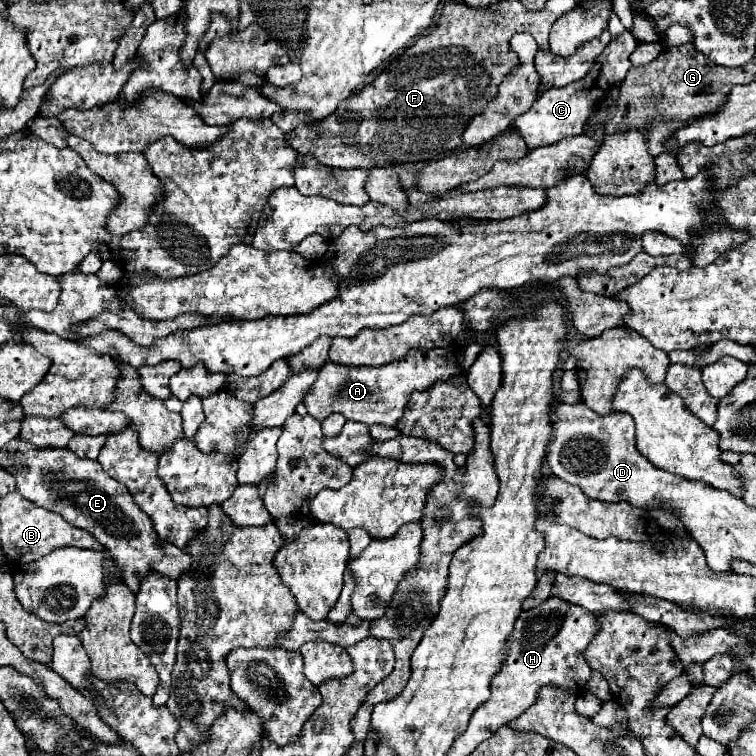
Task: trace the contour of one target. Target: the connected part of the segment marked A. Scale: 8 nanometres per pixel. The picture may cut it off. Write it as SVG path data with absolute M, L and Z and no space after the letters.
M439 349L411 351L405 359L379 367L343 367L325 363L315 385L311 385L303 403L307 413L317 421L325 421L331 413L341 413L345 419L361 421L365 425L395 427L403 417L413 391L427 391L437 381L447 381L459 373L455 355L439 355Z

